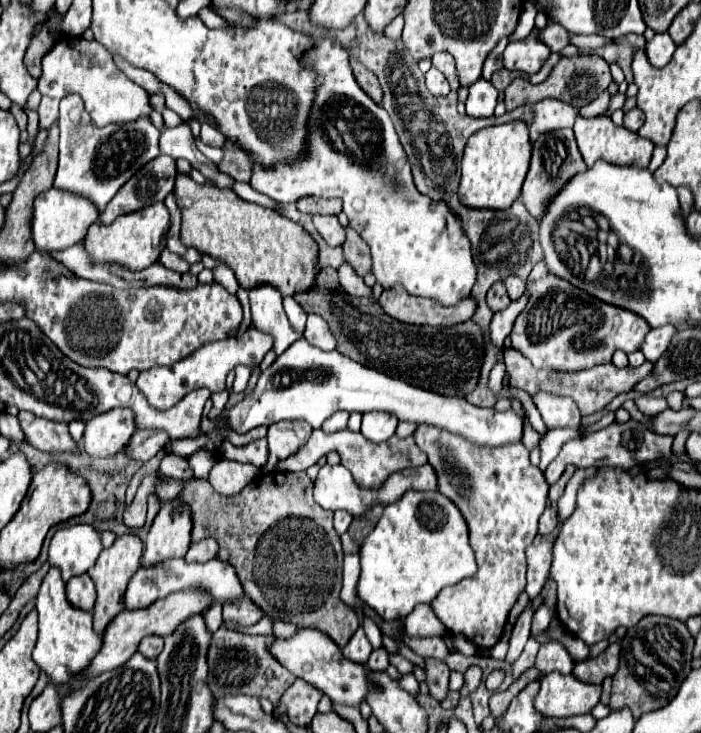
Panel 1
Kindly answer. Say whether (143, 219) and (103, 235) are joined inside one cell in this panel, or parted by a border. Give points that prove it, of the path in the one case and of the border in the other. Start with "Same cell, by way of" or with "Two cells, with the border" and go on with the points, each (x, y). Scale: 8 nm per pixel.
Same cell, by way of (125, 225)

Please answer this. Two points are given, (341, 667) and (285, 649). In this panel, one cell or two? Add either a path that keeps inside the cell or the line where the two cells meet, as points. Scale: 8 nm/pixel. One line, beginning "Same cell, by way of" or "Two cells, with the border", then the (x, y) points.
Same cell, by way of (312, 659)

